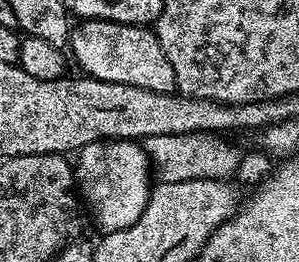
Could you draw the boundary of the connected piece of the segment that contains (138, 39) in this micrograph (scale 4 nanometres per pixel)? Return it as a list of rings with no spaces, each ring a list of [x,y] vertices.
[[[79,19],[70,29],[68,52],[70,56],[74,55],[75,62],[91,80],[140,86],[140,90],[153,92],[175,91],[176,74],[172,74],[172,62],[168,62],[158,35],[149,27],[111,20]]]

